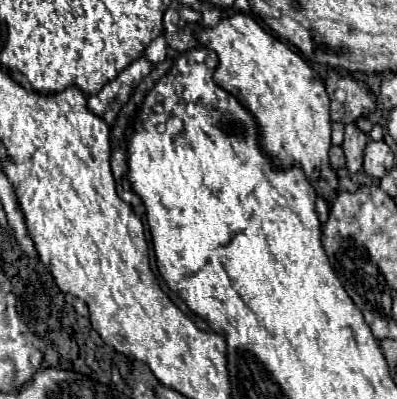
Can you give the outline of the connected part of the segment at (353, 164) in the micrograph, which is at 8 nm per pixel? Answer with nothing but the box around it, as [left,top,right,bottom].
[343,123,369,175]

